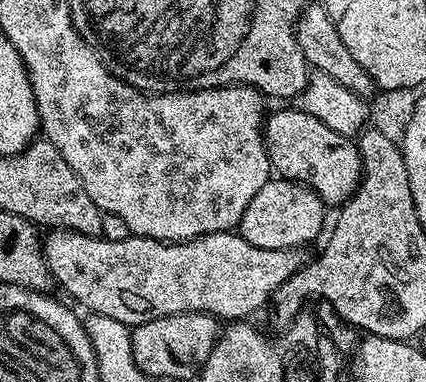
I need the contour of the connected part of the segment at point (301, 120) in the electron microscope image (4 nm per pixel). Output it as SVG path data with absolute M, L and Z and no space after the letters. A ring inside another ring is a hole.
M299 107L278 109L264 121L266 154L271 170L287 181L301 181L327 206L341 206L358 189L362 157L351 138L337 134Z

